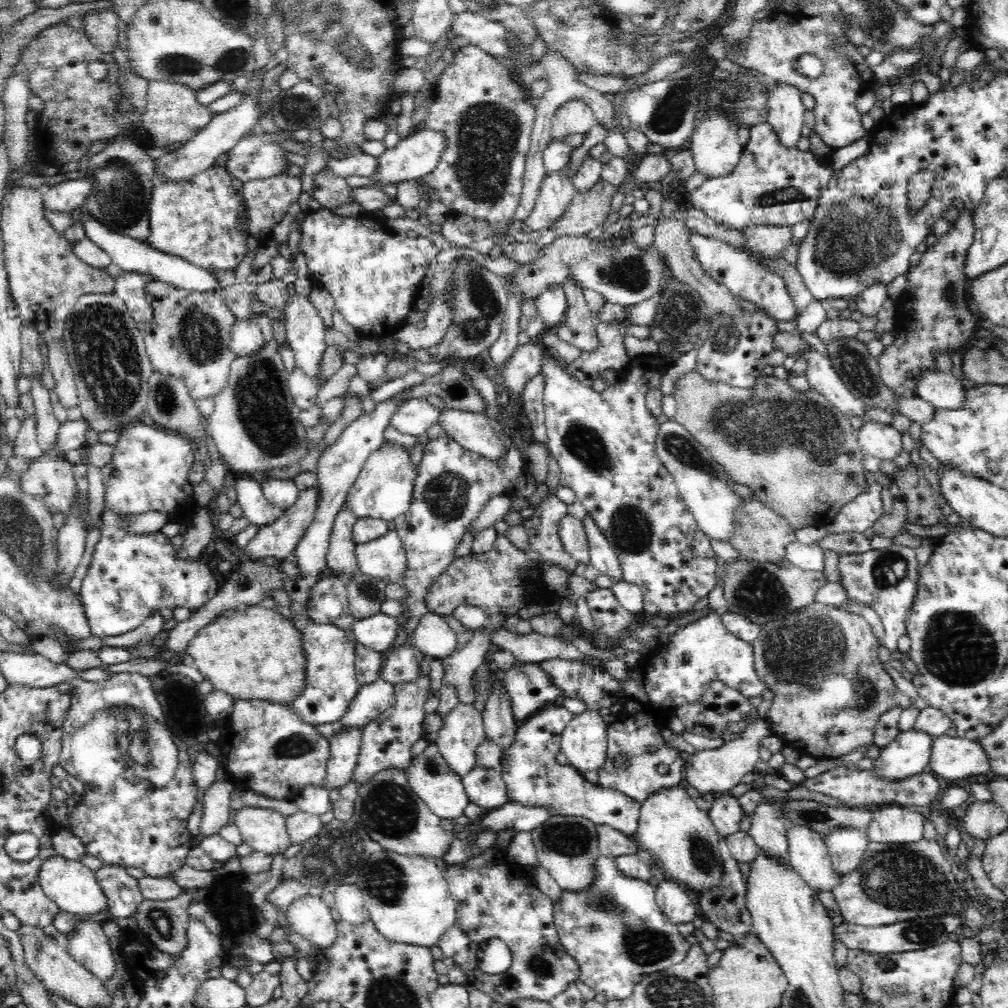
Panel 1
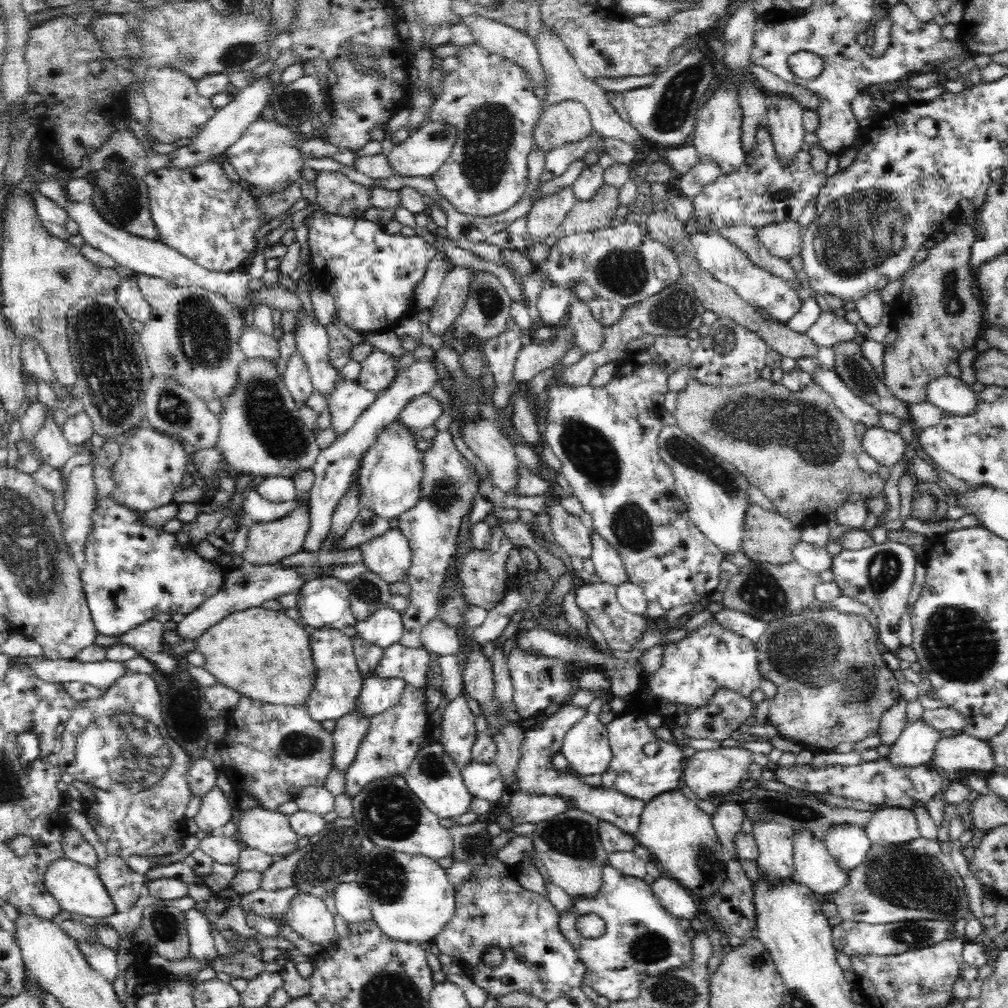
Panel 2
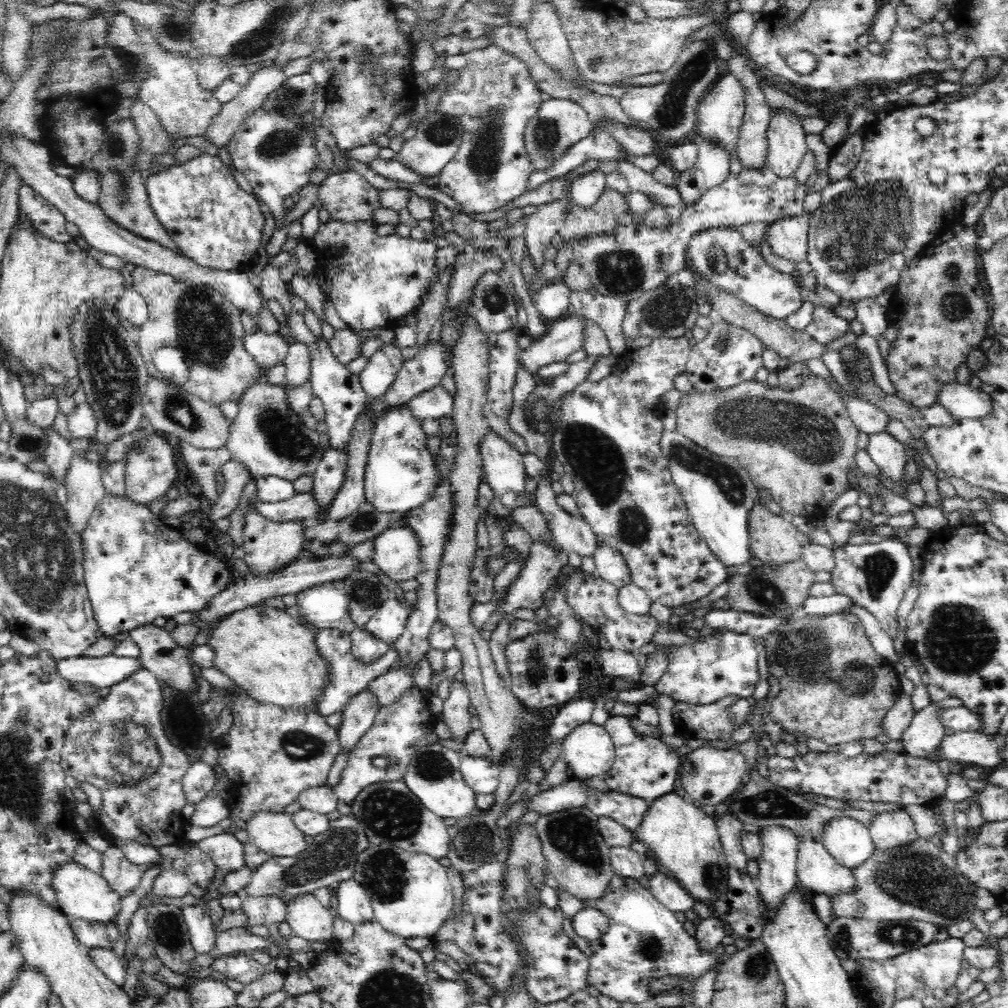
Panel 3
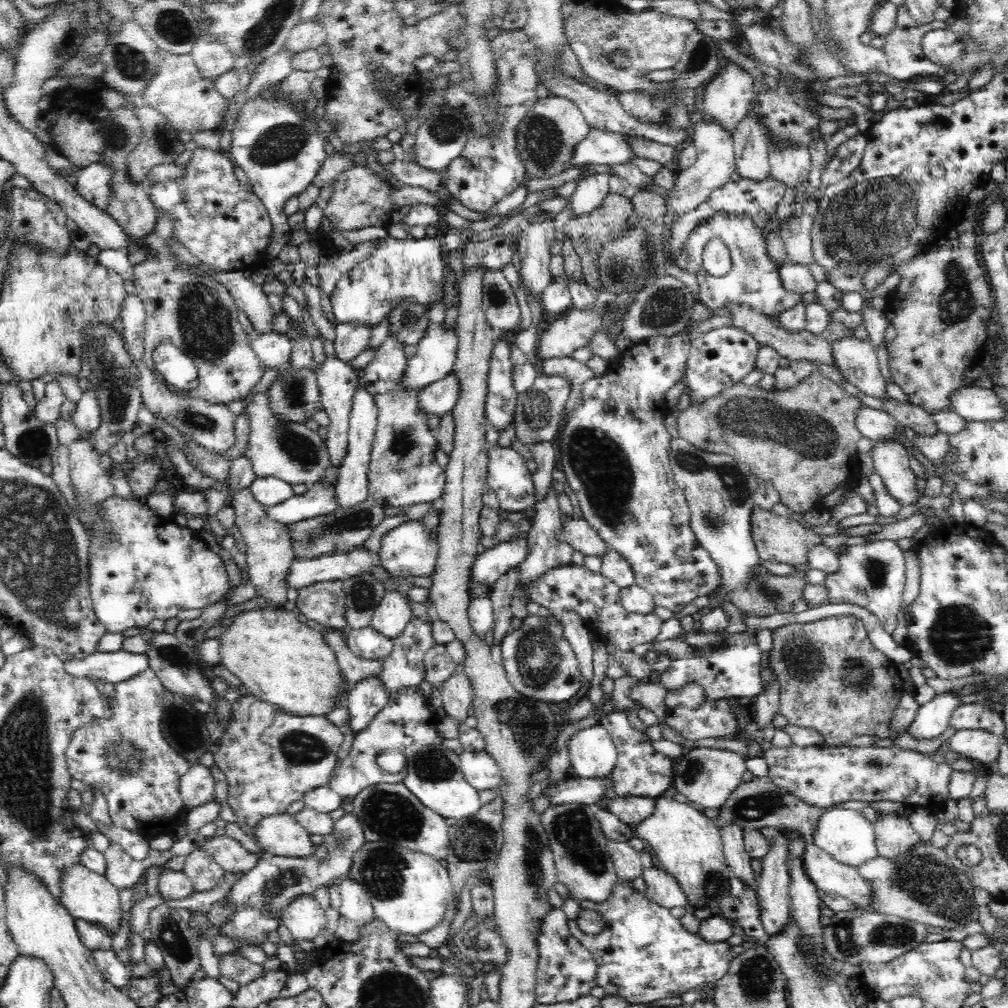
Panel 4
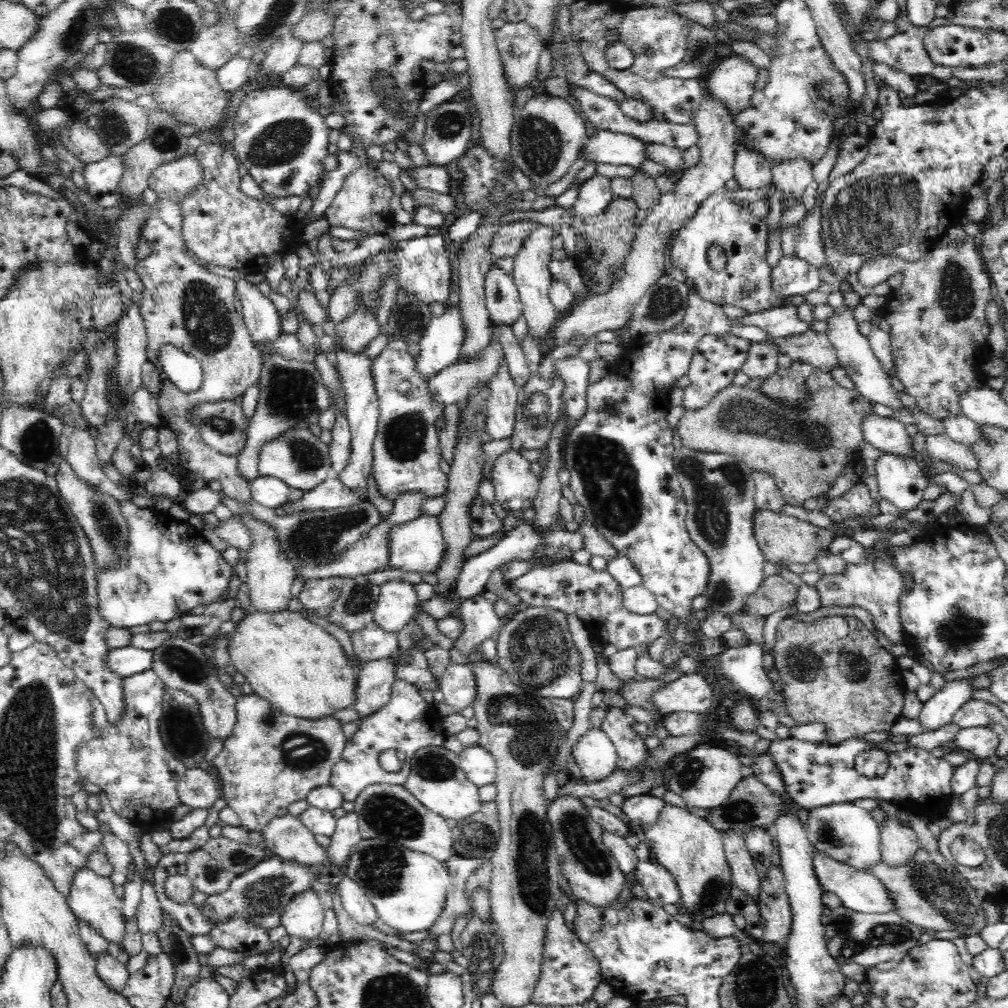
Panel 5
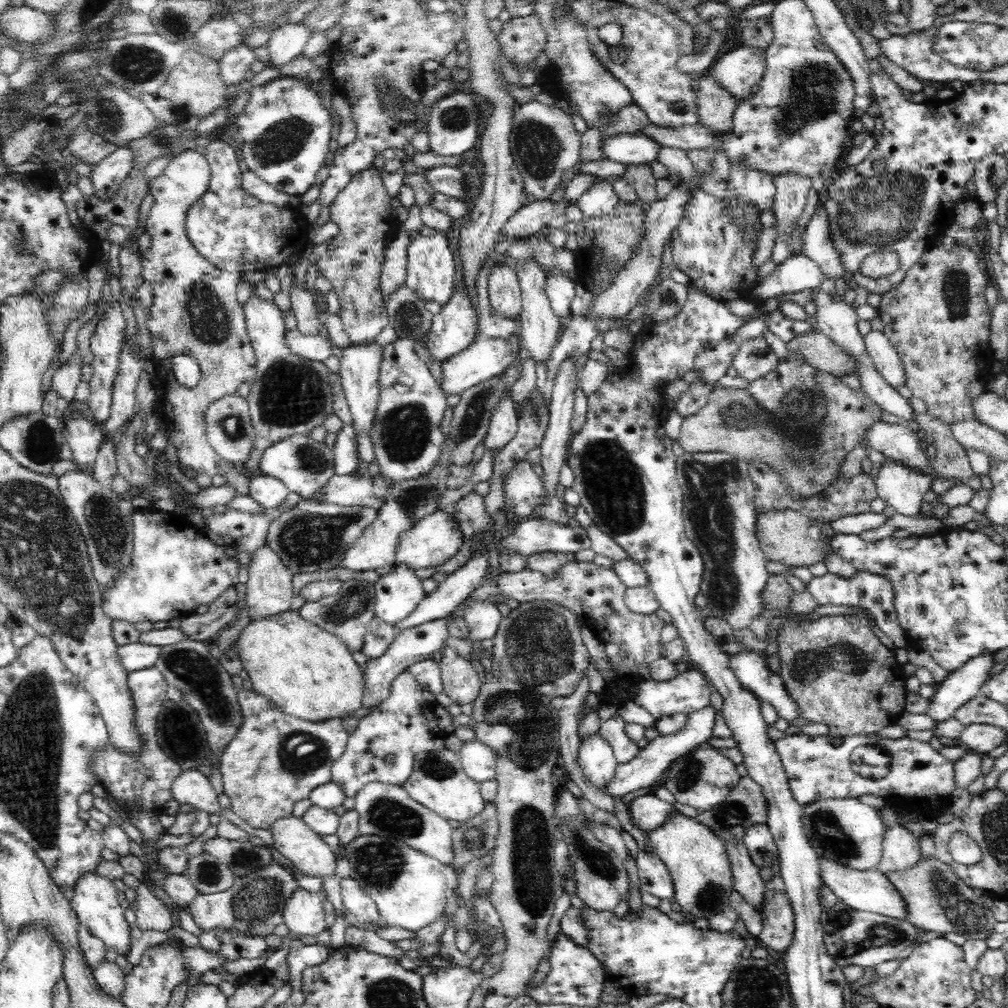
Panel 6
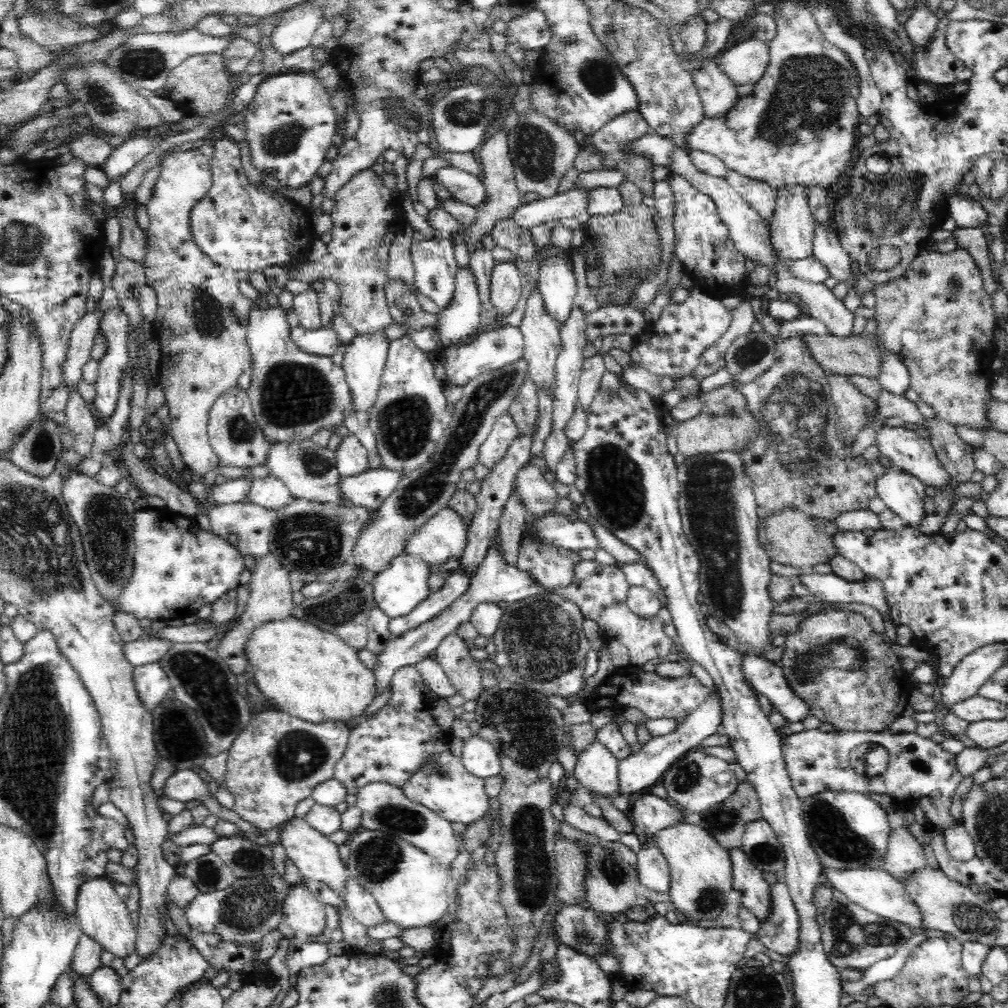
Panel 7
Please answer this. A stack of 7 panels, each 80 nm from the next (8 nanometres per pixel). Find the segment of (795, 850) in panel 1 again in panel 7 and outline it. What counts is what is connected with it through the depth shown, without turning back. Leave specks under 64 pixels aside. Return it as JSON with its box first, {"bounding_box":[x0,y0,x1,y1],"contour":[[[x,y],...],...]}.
{"bounding_box":[824,868,926,934],"contour":[[[824,868],[824,873],[834,889],[844,893],[847,900],[858,904],[862,909],[868,910],[881,918],[904,924],[914,934],[921,934],[926,930],[923,926],[923,914],[918,904],[911,899],[904,884],[895,880],[888,872],[877,869],[836,871],[834,868]]]}

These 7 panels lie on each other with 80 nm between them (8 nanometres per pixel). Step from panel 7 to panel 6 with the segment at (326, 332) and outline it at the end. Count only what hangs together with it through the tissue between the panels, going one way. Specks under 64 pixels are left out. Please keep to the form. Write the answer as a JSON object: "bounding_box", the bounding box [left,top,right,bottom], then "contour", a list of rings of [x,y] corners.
{"bounding_box":[286,328,334,361],"contour":[[[298,328],[286,332],[286,345],[292,353],[315,361],[323,361],[332,356],[334,346],[327,336],[319,333],[304,335]]]}

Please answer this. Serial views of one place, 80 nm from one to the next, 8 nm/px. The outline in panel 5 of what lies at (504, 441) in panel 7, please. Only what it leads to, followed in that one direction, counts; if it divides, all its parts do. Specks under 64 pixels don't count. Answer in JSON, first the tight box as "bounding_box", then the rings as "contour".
{"bounding_box":[486,360,520,441],"contour":[[[502,360],[499,372],[486,385],[490,387],[488,398],[486,433],[492,441],[508,439],[515,430],[518,416],[517,396],[520,388],[512,379],[507,361]]]}

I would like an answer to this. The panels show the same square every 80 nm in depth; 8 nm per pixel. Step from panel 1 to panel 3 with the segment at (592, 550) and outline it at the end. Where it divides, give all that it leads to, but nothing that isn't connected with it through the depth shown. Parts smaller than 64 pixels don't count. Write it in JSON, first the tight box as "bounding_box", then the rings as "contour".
{"bounding_box":[593,540,631,588],"contour":[[[598,540],[593,557],[596,561],[594,575],[614,583],[618,588],[631,582],[630,569],[620,552]]]}

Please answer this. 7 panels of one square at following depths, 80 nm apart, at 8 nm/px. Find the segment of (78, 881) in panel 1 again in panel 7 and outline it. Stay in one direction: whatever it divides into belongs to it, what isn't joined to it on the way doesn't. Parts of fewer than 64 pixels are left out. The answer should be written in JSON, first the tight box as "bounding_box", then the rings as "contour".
{"bounding_box":[75,877,137,959],"contour":[[[95,877],[86,880],[86,883],[80,886],[75,911],[83,934],[97,940],[98,944],[102,945],[103,950],[108,950],[116,958],[124,959],[135,951],[137,930],[132,924],[127,905],[118,897],[113,884],[114,882],[106,877]]]}

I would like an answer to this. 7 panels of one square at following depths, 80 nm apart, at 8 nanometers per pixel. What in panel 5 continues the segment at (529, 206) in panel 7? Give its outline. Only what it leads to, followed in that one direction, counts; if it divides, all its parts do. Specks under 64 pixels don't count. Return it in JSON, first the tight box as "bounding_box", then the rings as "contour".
{"bounding_box":[490,220,536,266],"contour":[[[516,220],[511,223],[500,225],[498,232],[494,234],[492,238],[492,246],[490,246],[490,259],[492,259],[492,266],[494,266],[493,260],[496,258],[513,258],[516,253],[520,250],[521,244],[526,240],[526,236],[536,228],[536,222],[530,222],[528,220]]]}

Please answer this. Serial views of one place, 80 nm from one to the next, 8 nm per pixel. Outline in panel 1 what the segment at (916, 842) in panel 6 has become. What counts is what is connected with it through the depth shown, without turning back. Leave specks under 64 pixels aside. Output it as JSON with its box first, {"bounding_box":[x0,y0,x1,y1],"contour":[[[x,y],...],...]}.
{"bounding_box":[868,804,927,844],"contour":[[[886,804],[872,808],[872,820],[868,825],[869,842],[908,844],[923,839],[923,822],[927,817],[922,809],[913,809],[898,804]]]}

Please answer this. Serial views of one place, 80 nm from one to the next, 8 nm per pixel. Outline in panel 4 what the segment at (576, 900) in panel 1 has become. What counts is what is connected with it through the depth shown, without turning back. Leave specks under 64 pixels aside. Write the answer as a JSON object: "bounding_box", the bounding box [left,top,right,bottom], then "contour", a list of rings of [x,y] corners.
{"bounding_box":[568,880,734,1005],"contour":[[[619,880],[613,894],[605,902],[583,903],[582,909],[592,910],[602,915],[602,921],[607,926],[604,928],[604,933],[594,934],[594,936],[583,934],[577,924],[570,920],[568,929],[594,957],[598,965],[596,985],[606,989],[608,996],[624,998],[629,1005],[646,1005],[666,997],[680,996],[686,992],[696,991],[698,987],[707,983],[710,987],[715,987],[717,981],[728,972],[728,966],[734,958],[728,941],[706,942],[701,934],[691,934],[682,926],[678,918],[670,914],[668,909],[650,901],[645,893],[635,890],[632,881],[626,883]]]}

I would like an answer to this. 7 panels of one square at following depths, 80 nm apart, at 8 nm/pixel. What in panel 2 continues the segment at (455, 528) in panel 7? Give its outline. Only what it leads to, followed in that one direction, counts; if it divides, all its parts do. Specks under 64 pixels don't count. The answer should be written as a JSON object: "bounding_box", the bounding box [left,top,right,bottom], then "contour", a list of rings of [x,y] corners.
{"bounding_box":[359,528,412,584],"contour":[[[397,528],[388,529],[382,536],[359,546],[363,554],[362,563],[390,584],[406,582],[412,566],[410,541]]]}

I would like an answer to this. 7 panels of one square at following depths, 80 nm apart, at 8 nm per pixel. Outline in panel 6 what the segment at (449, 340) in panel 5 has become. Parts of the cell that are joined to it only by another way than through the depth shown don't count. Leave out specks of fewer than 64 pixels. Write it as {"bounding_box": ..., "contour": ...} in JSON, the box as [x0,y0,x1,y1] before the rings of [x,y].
{"bounding_box":[426,279,478,364],"contour":[[[464,279],[460,280],[460,284],[455,288],[450,300],[441,308],[438,314],[433,316],[430,330],[426,336],[426,348],[430,356],[434,360],[444,364],[446,359],[461,353],[468,348],[476,339],[476,328],[478,328],[478,311],[474,301],[470,299],[470,295],[466,293],[466,283]]]}

